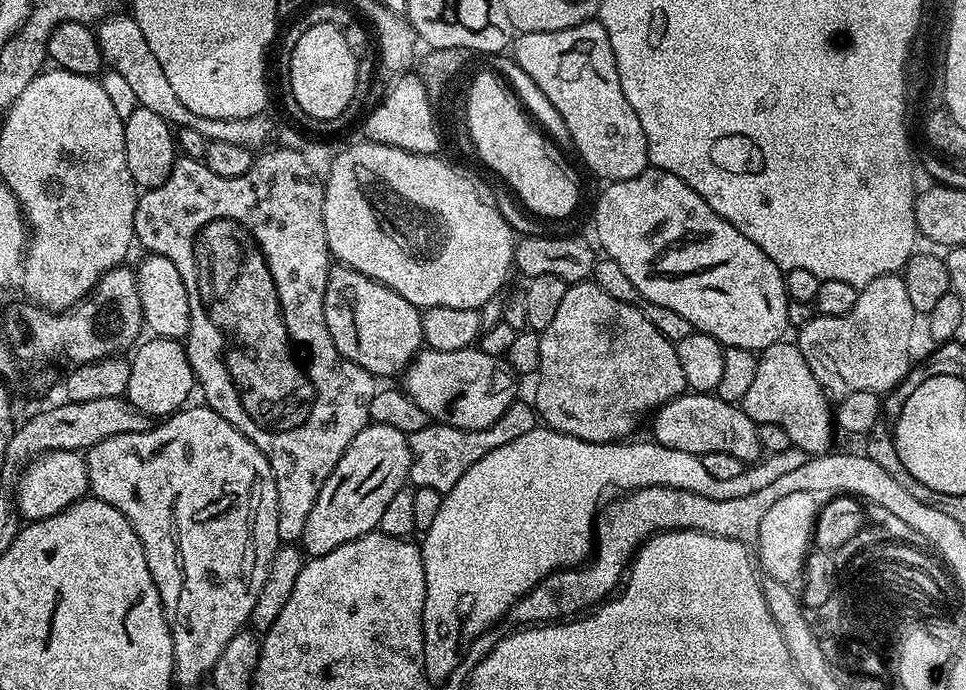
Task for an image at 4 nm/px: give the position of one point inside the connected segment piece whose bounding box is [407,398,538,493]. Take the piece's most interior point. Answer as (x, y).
(439, 454)

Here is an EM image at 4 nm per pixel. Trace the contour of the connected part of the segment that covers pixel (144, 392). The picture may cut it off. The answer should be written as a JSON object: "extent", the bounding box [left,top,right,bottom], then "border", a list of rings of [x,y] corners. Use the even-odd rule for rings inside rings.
{"extent":[126,336,197,418],"border":[[[165,336],[146,340],[131,353],[130,382],[126,398],[147,416],[167,418],[189,403],[188,395],[192,388],[194,392],[197,387],[196,376],[192,372],[191,362],[188,361],[188,349],[180,340],[167,340]]]}

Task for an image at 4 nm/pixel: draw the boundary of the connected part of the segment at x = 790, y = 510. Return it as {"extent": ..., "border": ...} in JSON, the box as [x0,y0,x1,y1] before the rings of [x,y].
{"extent":[756,491,818,585],"border":[[[808,491],[786,494],[778,499],[778,510],[770,510],[764,524],[760,525],[756,552],[759,563],[762,568],[766,568],[765,575],[769,579],[790,585],[795,585],[801,579],[818,513],[816,500],[817,495]]]}

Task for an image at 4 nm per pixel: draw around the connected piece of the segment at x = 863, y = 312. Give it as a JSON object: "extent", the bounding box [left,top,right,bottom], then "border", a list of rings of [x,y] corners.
{"extent":[798,274,918,398],"border":[[[893,274],[883,276],[882,278],[874,278],[874,282],[870,282],[865,288],[859,289],[858,302],[854,302],[854,310],[850,310],[850,314],[842,314],[841,316],[822,316],[816,314],[812,321],[798,329],[798,336],[800,336],[798,337],[798,343],[802,354],[806,358],[806,362],[810,366],[810,370],[814,370],[814,378],[818,378],[818,382],[824,385],[825,389],[833,397],[839,398],[846,394],[854,394],[858,390],[887,394],[907,375],[910,365],[913,363],[912,335],[916,332],[916,320],[918,320],[918,313],[914,310],[914,306],[910,306],[910,293],[906,290],[906,282],[903,275]]]}

